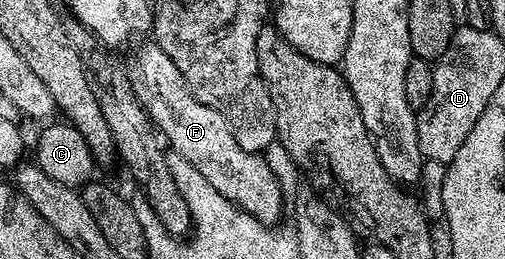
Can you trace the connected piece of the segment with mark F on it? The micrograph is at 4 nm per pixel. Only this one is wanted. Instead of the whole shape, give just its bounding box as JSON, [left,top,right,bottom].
[128,42,281,225]

